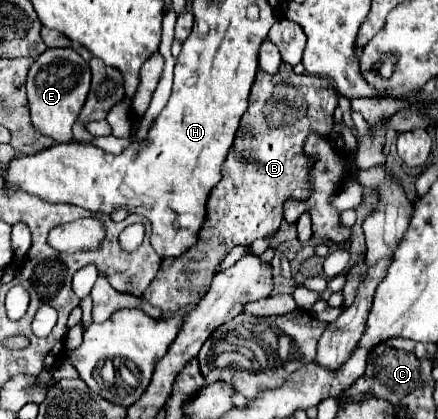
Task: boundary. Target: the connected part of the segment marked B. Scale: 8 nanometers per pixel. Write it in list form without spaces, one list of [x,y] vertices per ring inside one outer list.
[[[286,62],[280,64],[278,74],[258,70],[250,92],[250,106],[240,120],[238,138],[224,162],[224,176],[208,198],[206,224],[198,236],[198,244],[180,258],[162,260],[158,274],[144,292],[144,300],[160,308],[166,316],[186,314],[206,294],[220,262],[234,246],[248,246],[256,238],[278,232],[284,200],[308,200],[312,192],[310,168],[314,160],[302,148],[310,132],[330,136],[336,106],[338,94],[334,86],[320,76],[298,76]]]

